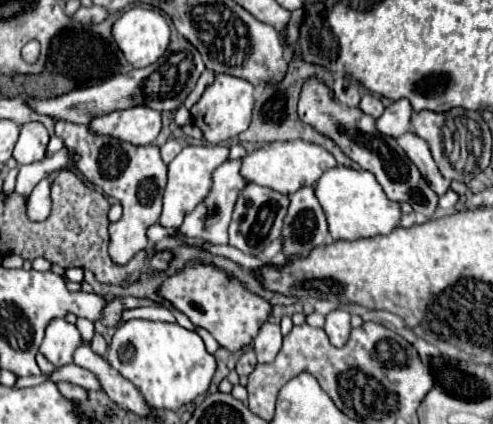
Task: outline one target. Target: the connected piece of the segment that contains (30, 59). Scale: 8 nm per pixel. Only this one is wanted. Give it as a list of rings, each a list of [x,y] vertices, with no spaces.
[[[29,41],[29,43],[23,47],[21,55],[23,55],[23,59],[25,59],[27,63],[35,63],[37,57],[39,57],[39,43],[37,43],[37,41]]]

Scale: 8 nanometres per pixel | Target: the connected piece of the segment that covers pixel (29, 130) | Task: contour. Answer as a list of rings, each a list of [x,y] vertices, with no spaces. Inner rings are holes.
[[[29,121],[19,127],[19,139],[15,143],[13,157],[19,165],[45,159],[45,147],[49,143],[49,131],[41,121]]]

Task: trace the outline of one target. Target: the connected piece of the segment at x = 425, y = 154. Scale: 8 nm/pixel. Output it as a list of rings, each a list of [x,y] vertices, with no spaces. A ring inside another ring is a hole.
[[[403,133],[397,143],[403,147],[403,151],[407,153],[407,157],[417,165],[417,169],[421,171],[421,175],[425,177],[425,181],[431,185],[431,189],[437,193],[437,195],[443,195],[447,189],[449,189],[449,181],[439,173],[433,157],[431,157],[431,151],[429,151],[429,145],[417,137],[415,133]]]

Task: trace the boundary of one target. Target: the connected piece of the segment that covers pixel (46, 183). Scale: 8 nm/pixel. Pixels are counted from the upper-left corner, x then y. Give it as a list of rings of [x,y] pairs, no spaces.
[[[41,179],[27,197],[27,217],[31,221],[45,221],[51,213],[51,179]]]

